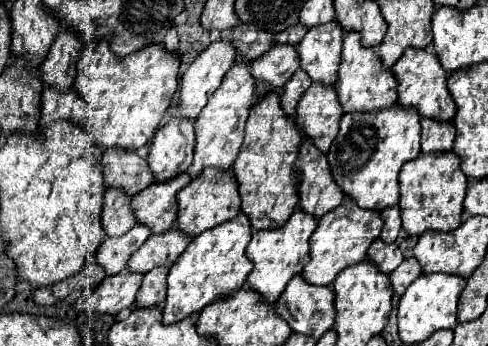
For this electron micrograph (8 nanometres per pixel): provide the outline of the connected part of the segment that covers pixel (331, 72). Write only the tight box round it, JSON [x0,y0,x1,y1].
[297,21,343,85]

